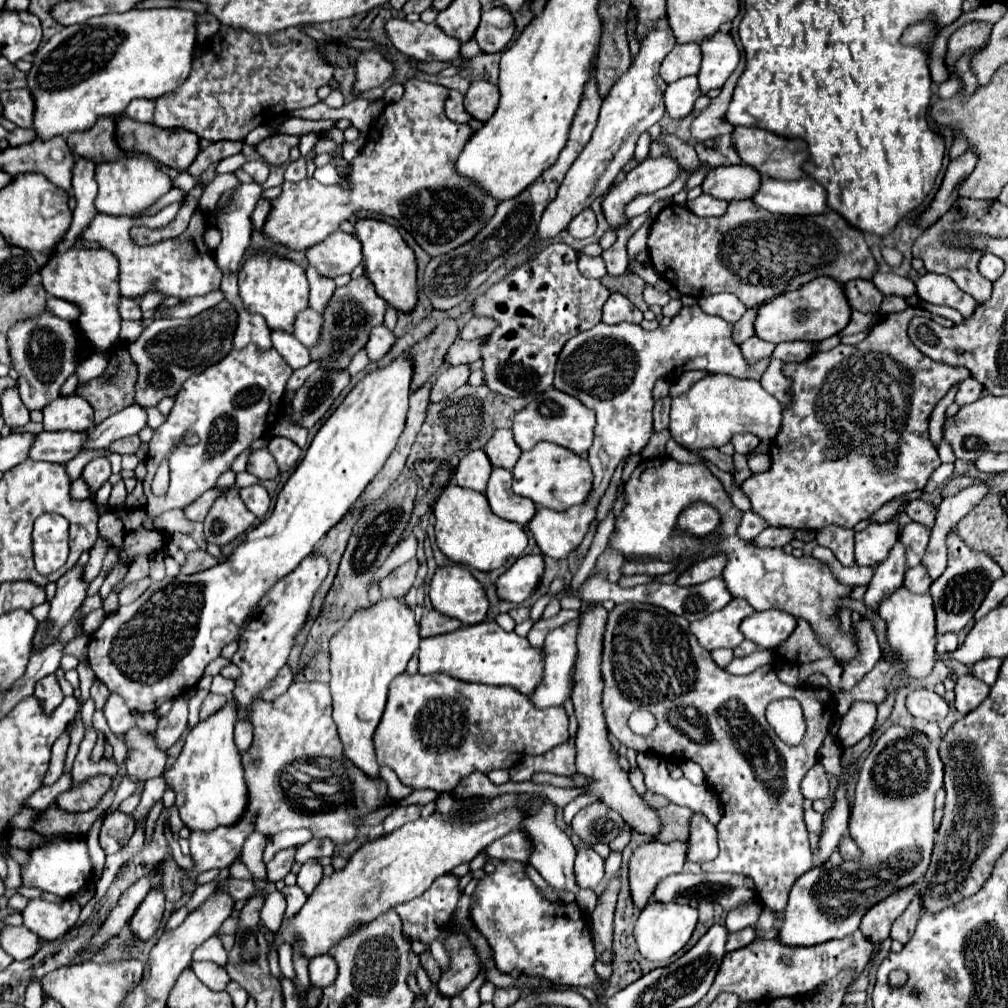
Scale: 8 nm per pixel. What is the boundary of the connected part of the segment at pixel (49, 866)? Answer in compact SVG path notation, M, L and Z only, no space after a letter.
M53 836L43 848L35 848L29 852L29 862L21 866L21 882L29 888L39 888L43 892L55 894L61 900L75 896L83 890L93 878L93 862L87 850L87 842L83 836L71 836L69 840L61 836Z

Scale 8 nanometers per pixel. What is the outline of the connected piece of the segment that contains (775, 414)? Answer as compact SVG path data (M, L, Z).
M709 374L701 378L685 394L677 396L671 404L671 436L675 442L683 444L681 434L689 430L697 418L697 444L687 446L689 450L699 448L719 448L727 444L737 432L751 432L759 436L763 444L771 444L781 428L781 404L771 396L757 380L735 378L729 374Z

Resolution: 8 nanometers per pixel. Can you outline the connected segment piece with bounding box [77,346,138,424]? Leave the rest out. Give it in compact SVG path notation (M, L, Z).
M125 346L117 348L113 354L123 358L123 366L119 374L112 378L111 382L105 382L100 376L97 380L91 380L87 386L81 386L77 390L79 396L83 396L91 408L95 410L95 424L103 422L103 414L115 414L129 404L133 404L133 386L137 381L138 371Z

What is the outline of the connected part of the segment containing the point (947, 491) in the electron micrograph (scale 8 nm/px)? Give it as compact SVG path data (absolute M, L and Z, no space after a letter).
M953 478L953 480L949 480L947 484L945 484L945 488L943 488L943 496L953 496L955 492L959 492L961 488L965 488L965 486L969 486L969 484L973 484L973 482L979 482L979 480L971 480L971 478Z

